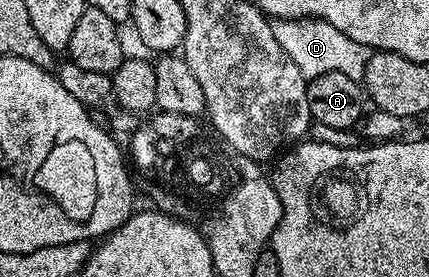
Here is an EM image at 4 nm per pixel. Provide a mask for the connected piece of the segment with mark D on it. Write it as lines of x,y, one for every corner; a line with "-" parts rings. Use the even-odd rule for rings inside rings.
279,18
271,21
270,27
288,60
300,68
307,80
324,76
324,72
344,72
344,76
361,79
372,53
369,46
356,44
352,36
344,36
337,28
332,28
319,18

